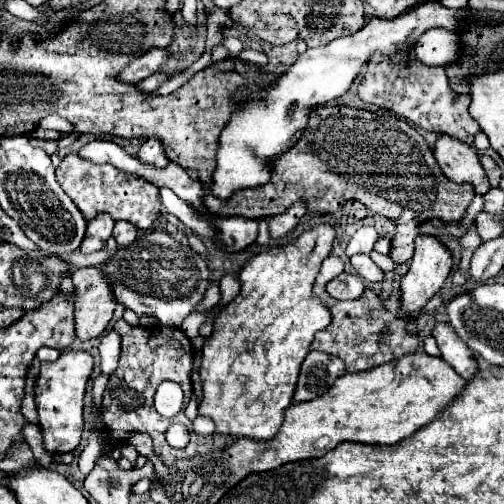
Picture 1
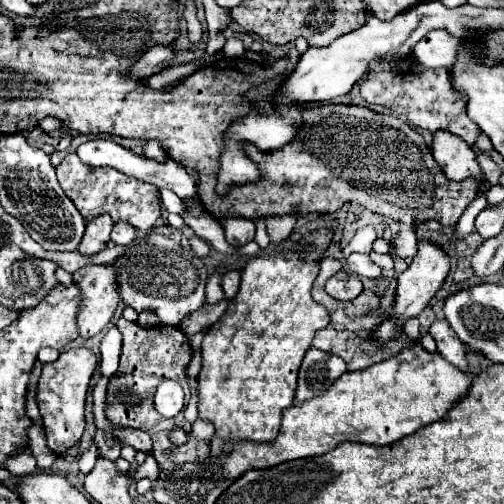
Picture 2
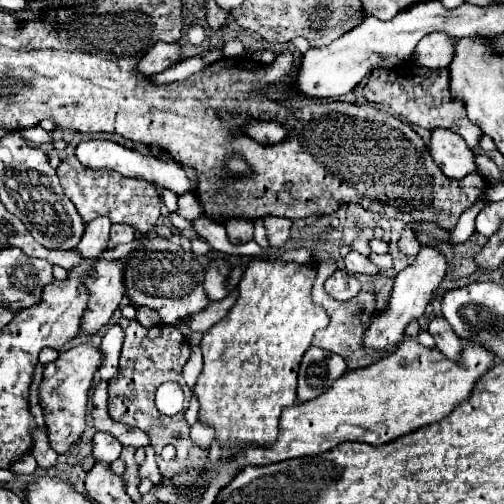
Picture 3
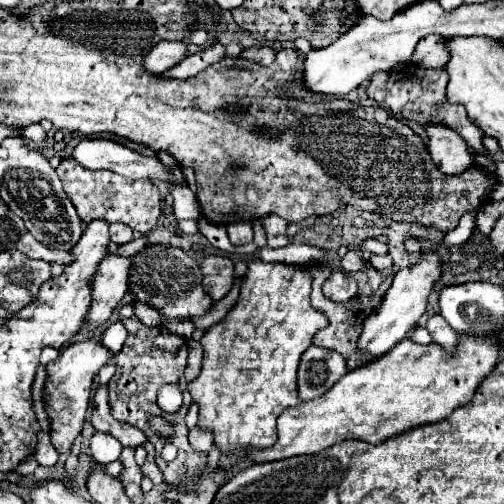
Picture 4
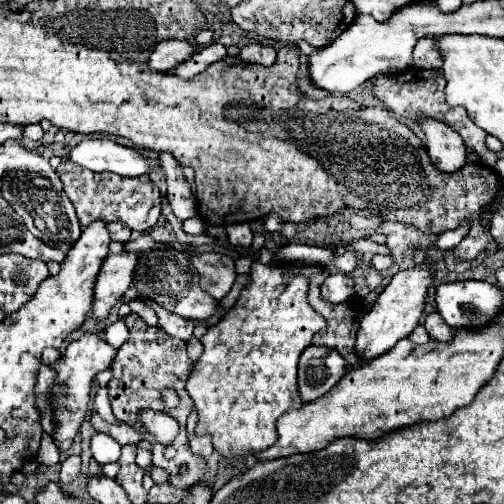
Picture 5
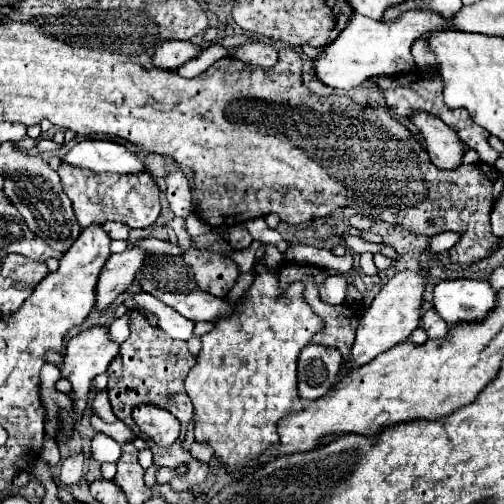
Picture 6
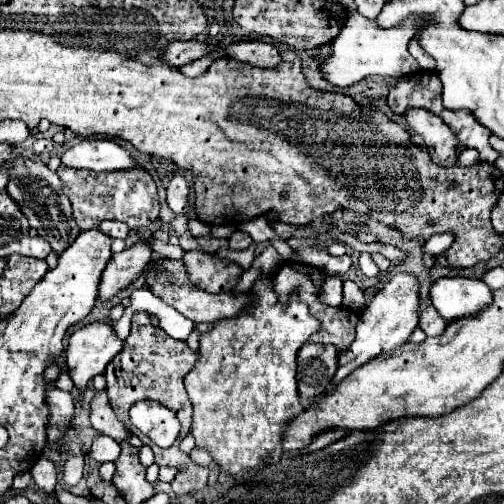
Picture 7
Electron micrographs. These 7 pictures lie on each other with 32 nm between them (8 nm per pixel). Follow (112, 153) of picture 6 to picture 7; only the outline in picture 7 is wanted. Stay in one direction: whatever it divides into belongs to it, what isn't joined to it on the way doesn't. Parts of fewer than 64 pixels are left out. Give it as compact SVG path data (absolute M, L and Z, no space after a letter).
M82 140L80 144L68 148L62 154L62 164L70 168L86 168L94 172L102 170L124 170L132 168L138 162L130 156L128 150L118 146L112 140Z

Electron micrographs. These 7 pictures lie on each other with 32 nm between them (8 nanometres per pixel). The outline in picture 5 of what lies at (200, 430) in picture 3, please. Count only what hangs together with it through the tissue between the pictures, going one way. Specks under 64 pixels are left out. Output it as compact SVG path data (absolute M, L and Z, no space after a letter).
M192 436L190 448L192 448L192 454L202 456L204 460L208 460L210 454L212 454L212 450L214 450L214 448L212 448L212 442L210 442L206 436Z

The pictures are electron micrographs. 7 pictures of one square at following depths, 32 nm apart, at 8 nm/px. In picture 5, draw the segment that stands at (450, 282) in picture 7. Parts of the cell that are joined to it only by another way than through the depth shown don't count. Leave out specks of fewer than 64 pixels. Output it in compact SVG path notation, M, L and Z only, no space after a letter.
M478 280L446 282L436 288L436 308L452 328L484 326L500 312L500 288Z

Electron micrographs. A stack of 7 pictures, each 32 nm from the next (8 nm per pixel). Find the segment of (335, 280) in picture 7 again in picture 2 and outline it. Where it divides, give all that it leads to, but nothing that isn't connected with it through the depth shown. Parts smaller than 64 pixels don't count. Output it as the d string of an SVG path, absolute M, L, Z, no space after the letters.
M342 270L326 282L326 292L336 300L354 300L362 292L360 284L362 282L358 280L358 276Z

